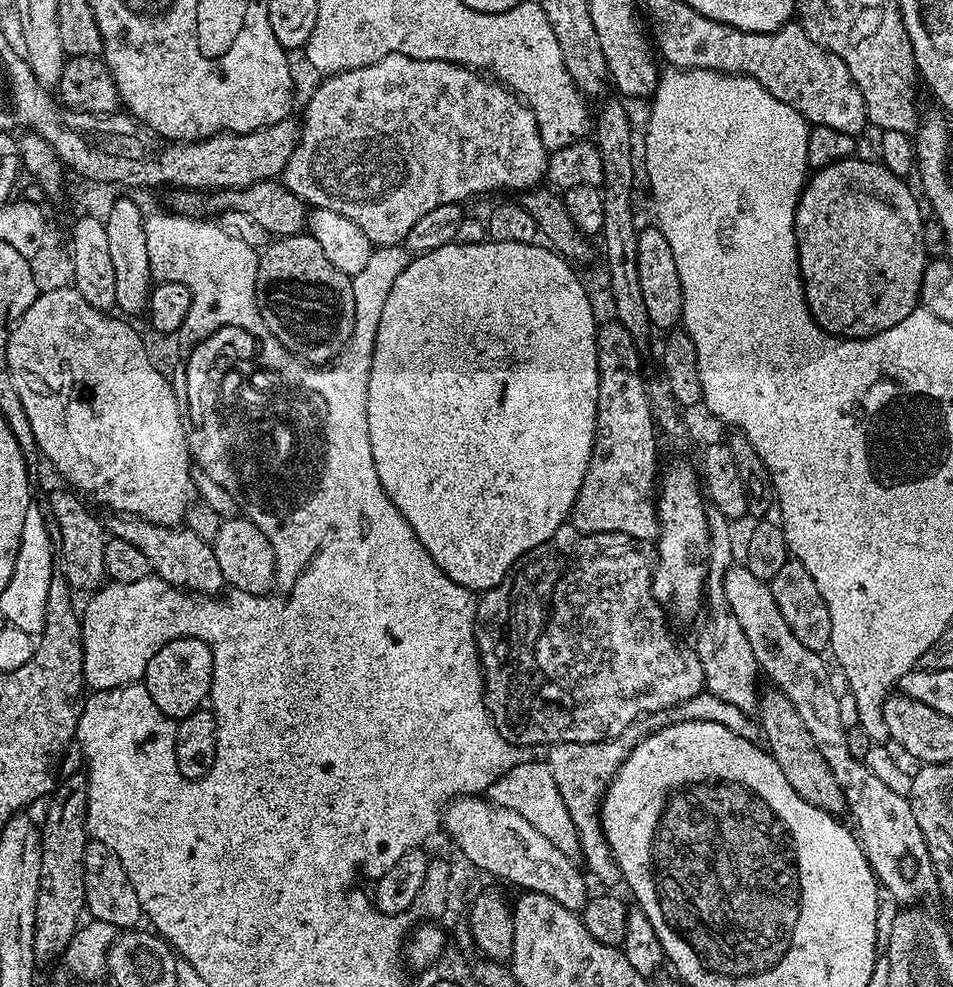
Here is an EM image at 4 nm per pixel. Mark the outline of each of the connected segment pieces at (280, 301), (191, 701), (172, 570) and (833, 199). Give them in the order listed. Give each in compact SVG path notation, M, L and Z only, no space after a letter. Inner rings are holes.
M310 234L278 238L263 249L256 271L256 299L266 326L272 324L272 337L284 340L282 344L308 360L332 356L356 323L352 277L322 254L322 246Z
M190 636L171 640L162 646L162 650L158 650L158 654L154 654L154 658L150 658L142 682L148 688L148 696L164 716L183 718L192 712L201 711L211 690L212 645Z
M135 518L117 520L120 521L110 528L111 535L126 538L126 542L134 542L134 546L138 546L138 550L142 550L142 554L150 558L153 573L165 580L170 587L181 589L188 594L216 594L220 587L225 587L222 570L215 560L213 545L200 538L198 533L191 530L176 532L180 530L145 524Z
M853 158L843 160L838 164L831 164L828 168L822 168L811 173L810 179L805 183L804 191L800 193L799 206L796 207L796 239L800 246L800 272L804 278L804 287L808 298L808 309L812 316L833 336L845 338L871 338L898 326L906 314L910 314L920 304L920 287L922 286L922 274L926 263L926 253L922 234L924 233L924 220L920 216L920 204L917 193L907 188L905 181L896 176L888 168L875 160L860 160Z

